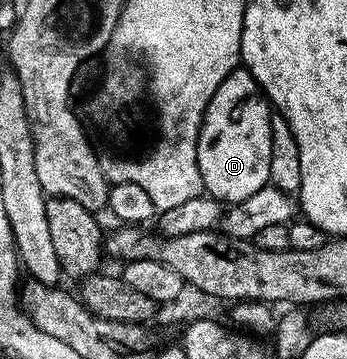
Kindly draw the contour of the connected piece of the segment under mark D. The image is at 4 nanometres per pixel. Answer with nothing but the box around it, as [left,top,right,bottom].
[198,67,273,203]

